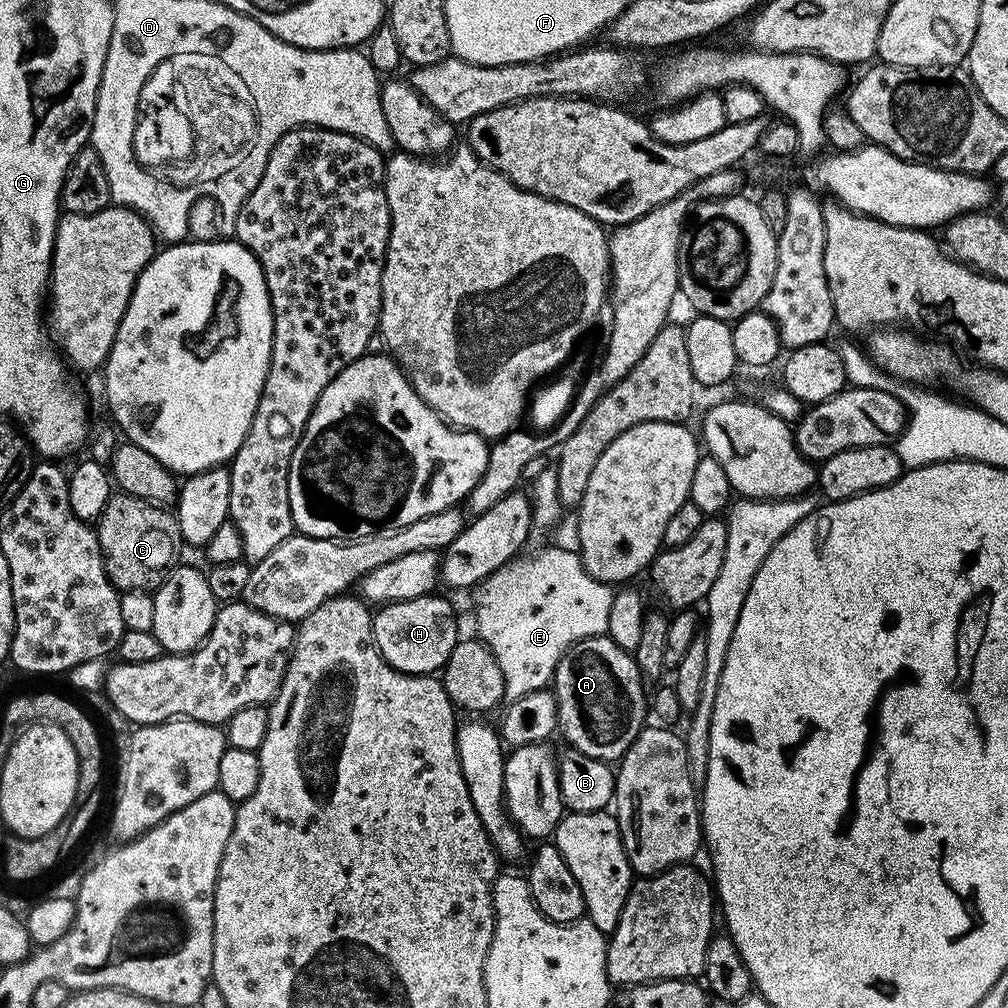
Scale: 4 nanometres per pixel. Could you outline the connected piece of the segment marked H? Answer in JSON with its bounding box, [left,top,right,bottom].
[373,595,458,676]

